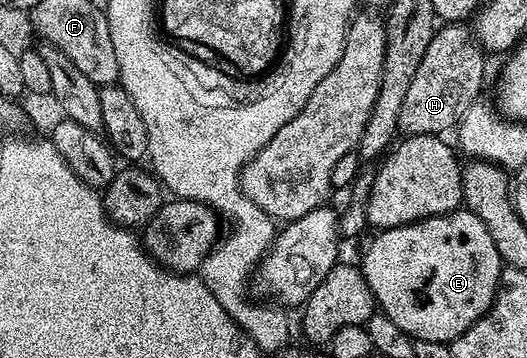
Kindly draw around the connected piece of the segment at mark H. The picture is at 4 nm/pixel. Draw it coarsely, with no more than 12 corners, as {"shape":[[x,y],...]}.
{"shape":[[435,31],[403,97],[405,135],[447,135],[481,97],[486,54]]}

